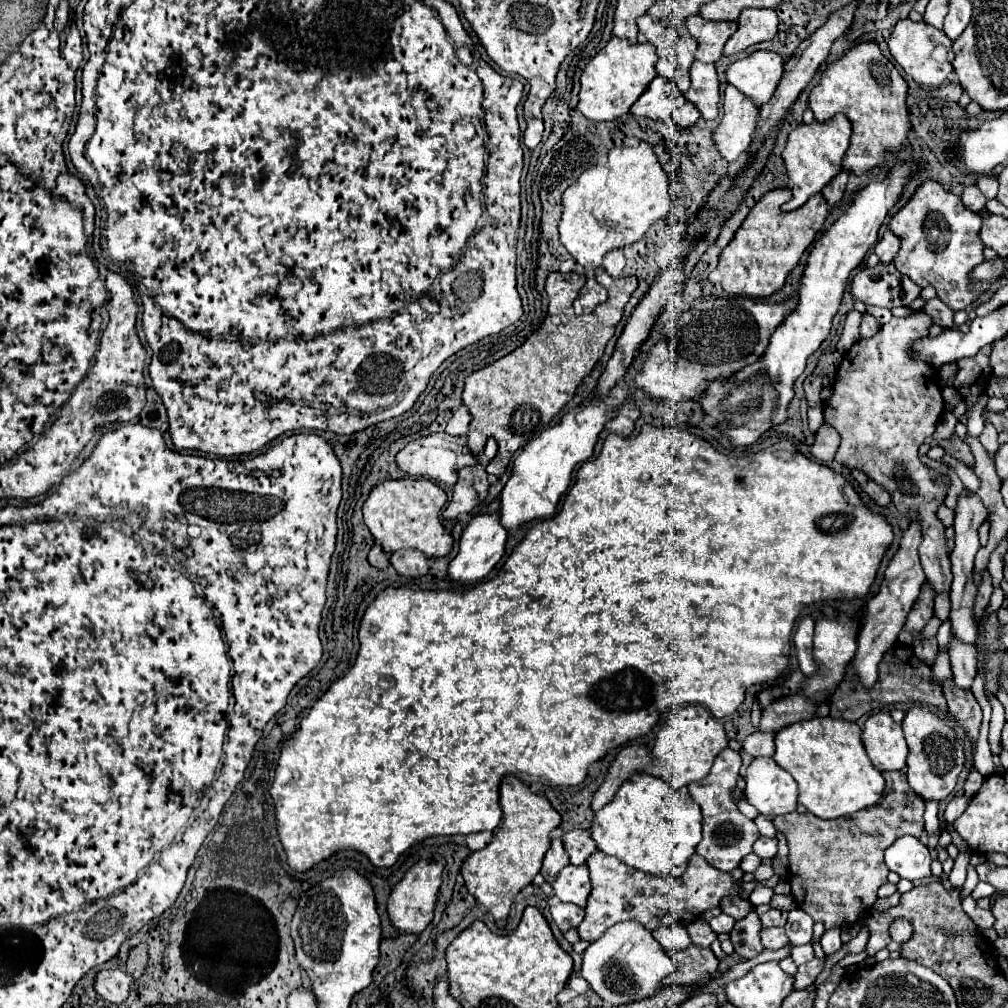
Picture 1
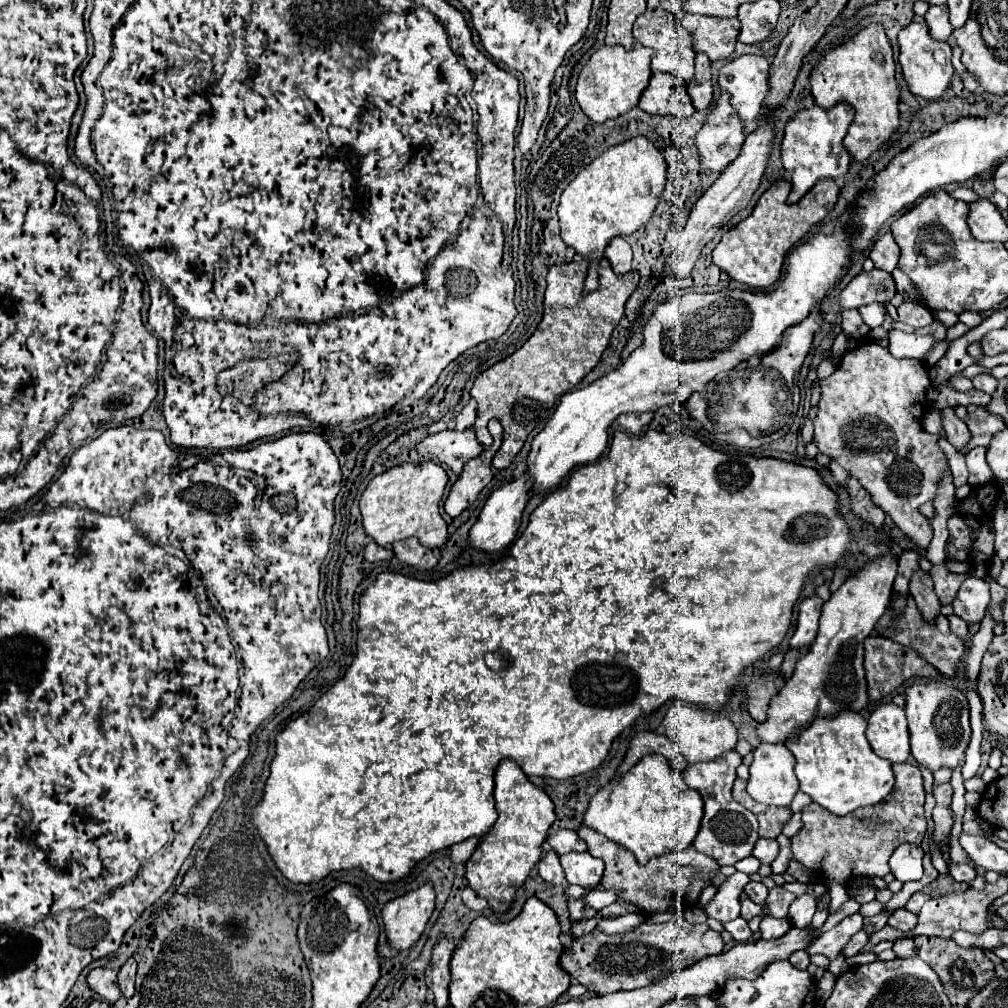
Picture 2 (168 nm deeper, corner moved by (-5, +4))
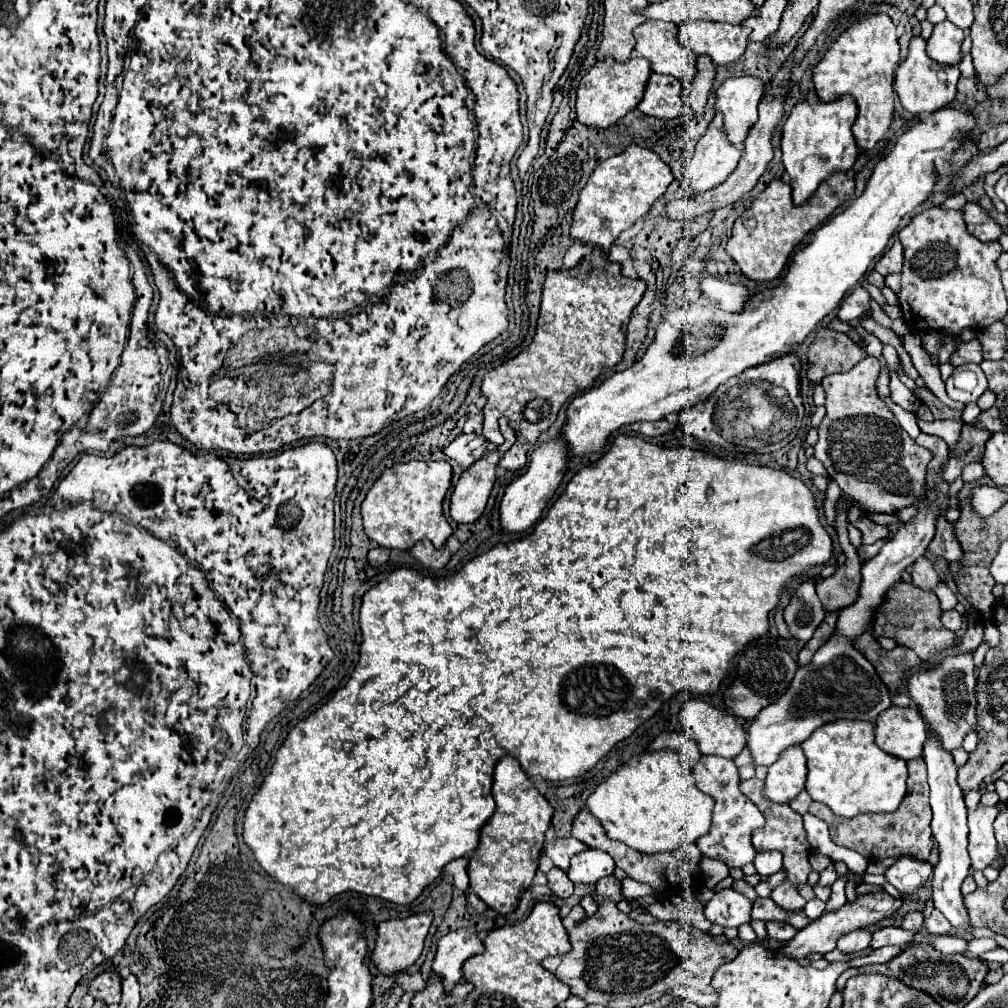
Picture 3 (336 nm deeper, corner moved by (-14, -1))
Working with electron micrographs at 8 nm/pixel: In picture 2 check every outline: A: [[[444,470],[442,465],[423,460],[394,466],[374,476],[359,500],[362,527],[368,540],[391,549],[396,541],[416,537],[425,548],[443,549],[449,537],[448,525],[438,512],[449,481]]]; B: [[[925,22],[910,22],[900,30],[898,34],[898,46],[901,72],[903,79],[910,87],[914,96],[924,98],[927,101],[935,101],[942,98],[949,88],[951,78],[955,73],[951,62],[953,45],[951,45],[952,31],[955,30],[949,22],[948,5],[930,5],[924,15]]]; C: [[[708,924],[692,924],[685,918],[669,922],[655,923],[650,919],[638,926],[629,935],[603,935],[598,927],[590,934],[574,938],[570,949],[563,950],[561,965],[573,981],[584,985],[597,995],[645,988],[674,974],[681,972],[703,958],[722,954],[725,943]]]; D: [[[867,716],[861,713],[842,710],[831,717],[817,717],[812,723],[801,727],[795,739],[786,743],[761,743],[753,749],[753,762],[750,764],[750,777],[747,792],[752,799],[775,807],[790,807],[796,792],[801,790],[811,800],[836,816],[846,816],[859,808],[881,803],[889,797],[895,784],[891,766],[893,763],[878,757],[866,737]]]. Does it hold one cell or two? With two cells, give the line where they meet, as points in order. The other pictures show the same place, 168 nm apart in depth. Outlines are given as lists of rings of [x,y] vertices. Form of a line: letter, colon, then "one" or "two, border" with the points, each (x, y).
A: one
B: two, border (925, 22), (929, 27), (929, 33), (933, 37), (949, 41)
C: one
D: two, border (785, 743), (784, 746), (794, 759), (793, 770), (798, 780), (799, 789)

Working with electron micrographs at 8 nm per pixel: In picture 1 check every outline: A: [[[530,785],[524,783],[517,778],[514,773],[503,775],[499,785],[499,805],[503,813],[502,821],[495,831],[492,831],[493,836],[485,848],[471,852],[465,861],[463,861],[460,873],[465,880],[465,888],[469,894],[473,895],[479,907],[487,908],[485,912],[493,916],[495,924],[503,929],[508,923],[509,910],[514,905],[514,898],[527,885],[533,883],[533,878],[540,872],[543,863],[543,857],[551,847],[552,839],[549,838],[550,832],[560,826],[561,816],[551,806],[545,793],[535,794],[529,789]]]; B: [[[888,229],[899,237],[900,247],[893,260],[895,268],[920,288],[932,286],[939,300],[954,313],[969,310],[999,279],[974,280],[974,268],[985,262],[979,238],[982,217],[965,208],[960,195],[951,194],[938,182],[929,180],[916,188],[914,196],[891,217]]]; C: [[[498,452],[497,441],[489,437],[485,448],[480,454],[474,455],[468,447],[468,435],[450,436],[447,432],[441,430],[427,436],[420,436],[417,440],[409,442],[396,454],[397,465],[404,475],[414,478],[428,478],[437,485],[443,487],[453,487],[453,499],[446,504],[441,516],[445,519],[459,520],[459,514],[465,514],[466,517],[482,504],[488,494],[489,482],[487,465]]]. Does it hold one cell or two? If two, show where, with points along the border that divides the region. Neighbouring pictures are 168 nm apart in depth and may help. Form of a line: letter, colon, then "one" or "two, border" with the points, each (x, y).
A: one
B: one
C: two, border (476, 455), (476, 462), (473, 465), (464, 467), (457, 474), (453, 487)

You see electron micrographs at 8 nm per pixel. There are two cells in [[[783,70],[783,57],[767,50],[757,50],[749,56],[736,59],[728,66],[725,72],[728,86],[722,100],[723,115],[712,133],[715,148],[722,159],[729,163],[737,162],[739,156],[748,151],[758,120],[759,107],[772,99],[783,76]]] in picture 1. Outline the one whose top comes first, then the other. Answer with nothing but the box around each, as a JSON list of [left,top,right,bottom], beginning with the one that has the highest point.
[[727,50,784,107],[712,86,759,162]]

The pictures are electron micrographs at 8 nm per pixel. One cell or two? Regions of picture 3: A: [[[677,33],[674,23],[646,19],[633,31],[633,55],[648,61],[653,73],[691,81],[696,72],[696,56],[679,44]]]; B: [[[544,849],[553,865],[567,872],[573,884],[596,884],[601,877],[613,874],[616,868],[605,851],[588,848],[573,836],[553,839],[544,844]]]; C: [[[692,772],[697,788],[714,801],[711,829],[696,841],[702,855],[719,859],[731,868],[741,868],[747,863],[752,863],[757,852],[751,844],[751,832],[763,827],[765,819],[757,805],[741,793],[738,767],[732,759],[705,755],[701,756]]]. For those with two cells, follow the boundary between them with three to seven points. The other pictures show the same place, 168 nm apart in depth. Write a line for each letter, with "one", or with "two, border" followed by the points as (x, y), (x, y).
A: one
B: two, border (587, 848), (580, 850), (569, 860), (567, 872)
C: one

